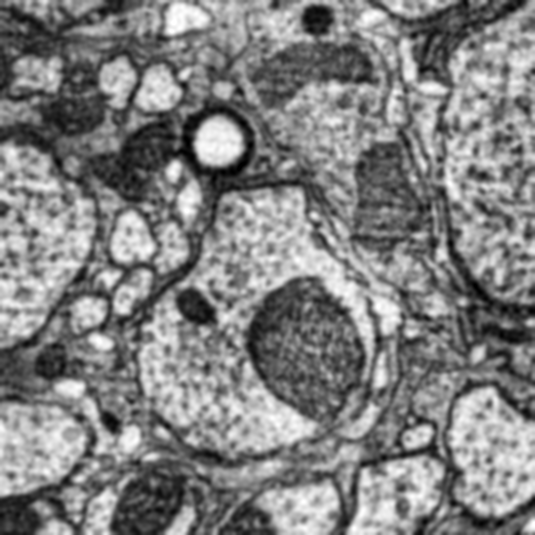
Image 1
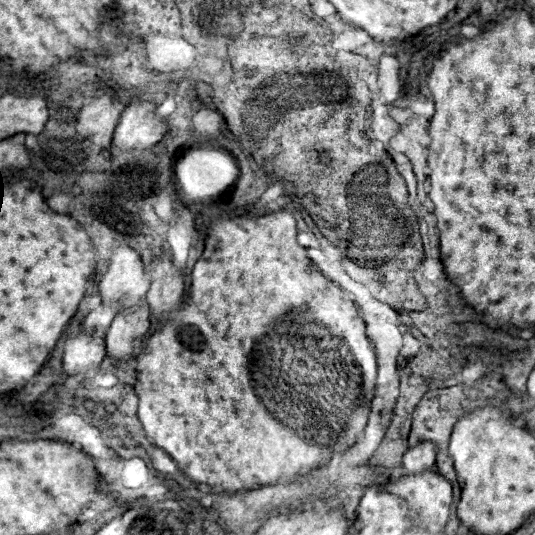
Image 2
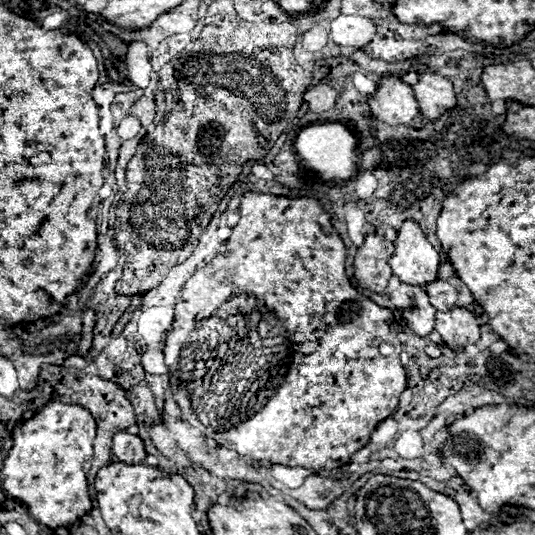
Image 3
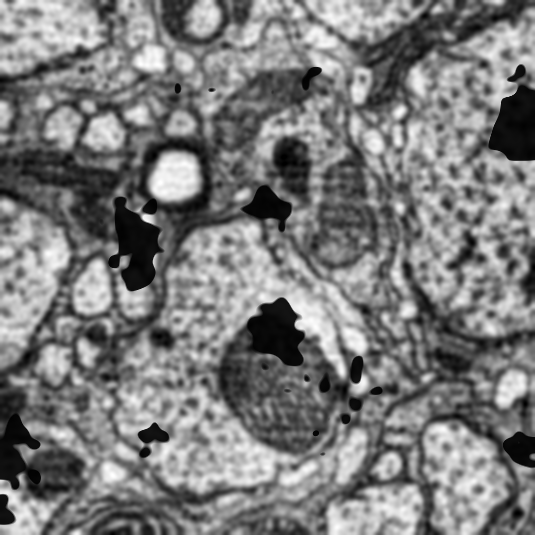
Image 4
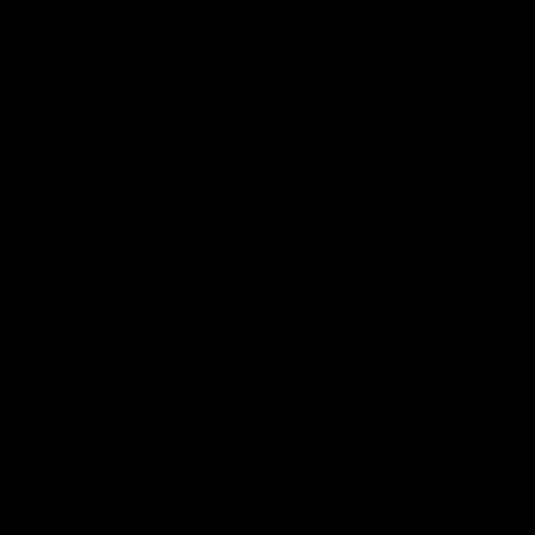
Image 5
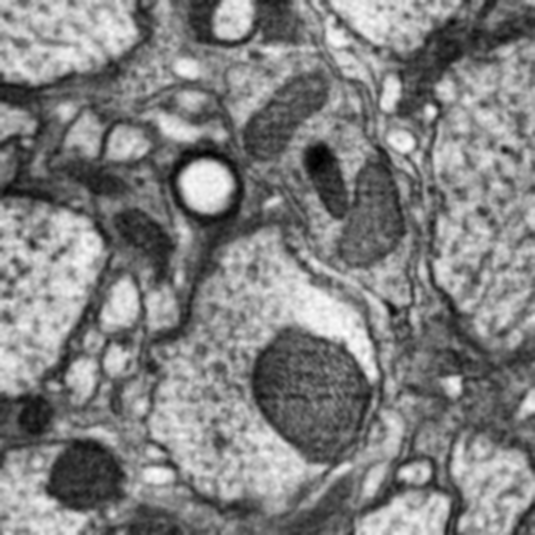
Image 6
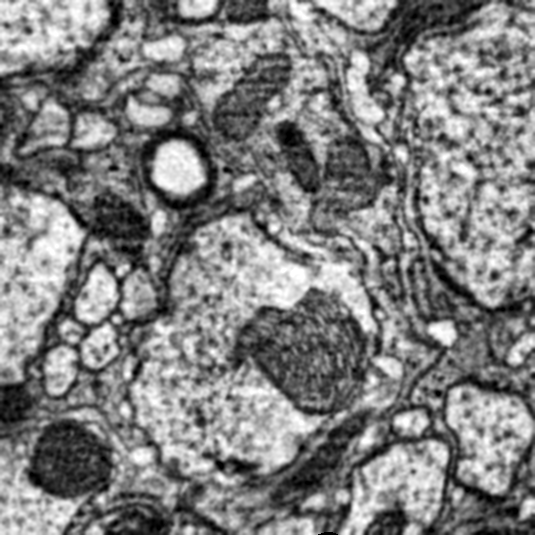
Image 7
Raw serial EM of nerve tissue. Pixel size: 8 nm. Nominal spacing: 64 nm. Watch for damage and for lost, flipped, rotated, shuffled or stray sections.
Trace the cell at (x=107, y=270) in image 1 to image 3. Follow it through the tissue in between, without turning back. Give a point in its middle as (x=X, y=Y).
(x=443, y=296)

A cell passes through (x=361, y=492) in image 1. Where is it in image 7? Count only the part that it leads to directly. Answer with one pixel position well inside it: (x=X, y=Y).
(x=397, y=495)

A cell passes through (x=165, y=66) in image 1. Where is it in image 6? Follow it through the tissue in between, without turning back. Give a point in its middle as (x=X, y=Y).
(x=127, y=144)

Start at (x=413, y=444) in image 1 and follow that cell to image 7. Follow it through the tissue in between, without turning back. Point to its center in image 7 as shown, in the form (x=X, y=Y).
(x=413, y=423)

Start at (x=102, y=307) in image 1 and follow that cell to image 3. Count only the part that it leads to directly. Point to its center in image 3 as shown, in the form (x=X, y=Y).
(x=457, y=328)

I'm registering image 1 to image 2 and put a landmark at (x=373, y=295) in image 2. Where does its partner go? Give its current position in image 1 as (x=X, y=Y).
(x=379, y=275)

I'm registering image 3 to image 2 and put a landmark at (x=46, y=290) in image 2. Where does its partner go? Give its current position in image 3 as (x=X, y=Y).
(x=491, y=256)

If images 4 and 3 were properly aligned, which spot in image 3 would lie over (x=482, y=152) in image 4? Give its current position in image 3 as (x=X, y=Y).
(x=20, y=142)

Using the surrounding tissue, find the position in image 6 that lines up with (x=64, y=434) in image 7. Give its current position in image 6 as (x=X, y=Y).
(x=81, y=449)

